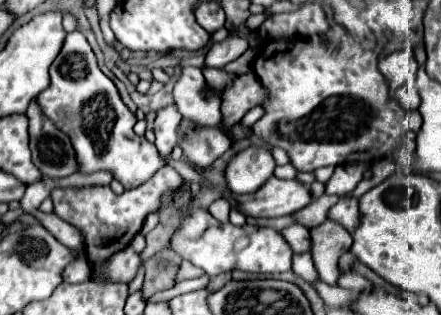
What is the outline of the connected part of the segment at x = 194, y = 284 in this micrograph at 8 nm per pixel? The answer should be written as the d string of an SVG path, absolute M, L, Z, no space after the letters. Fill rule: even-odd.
M205 274L199 278L184 280L176 284L172 289L168 289L167 292L170 293L171 299L183 293L204 289L208 283L209 276Z

